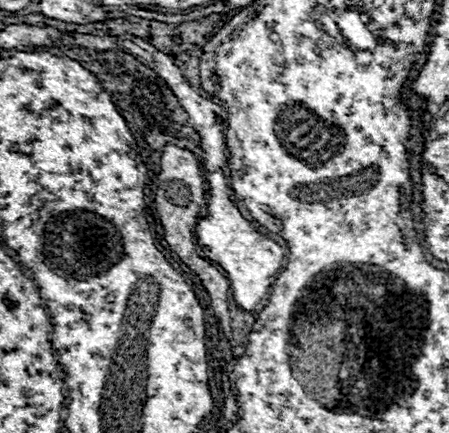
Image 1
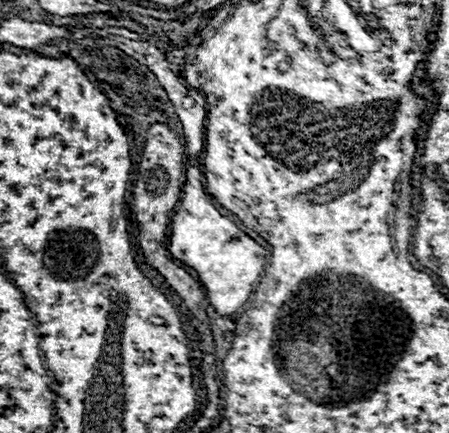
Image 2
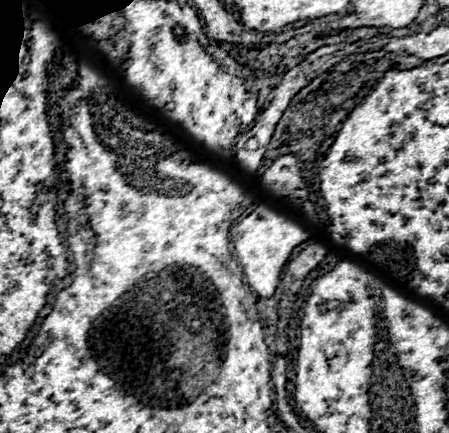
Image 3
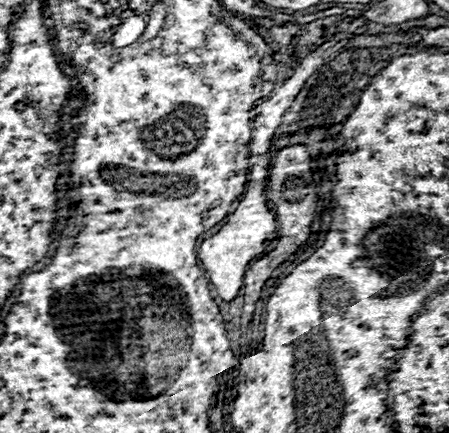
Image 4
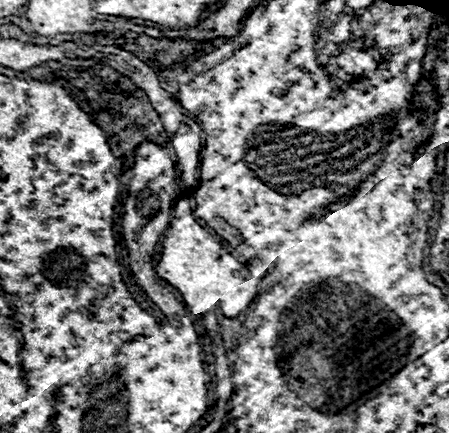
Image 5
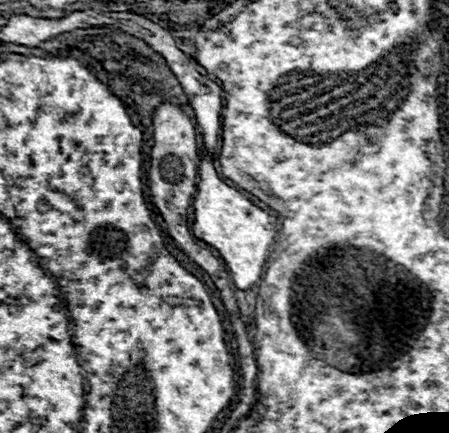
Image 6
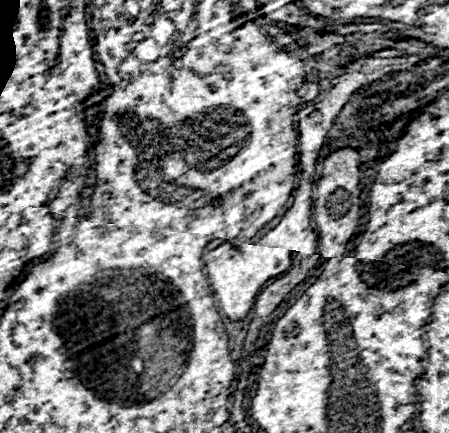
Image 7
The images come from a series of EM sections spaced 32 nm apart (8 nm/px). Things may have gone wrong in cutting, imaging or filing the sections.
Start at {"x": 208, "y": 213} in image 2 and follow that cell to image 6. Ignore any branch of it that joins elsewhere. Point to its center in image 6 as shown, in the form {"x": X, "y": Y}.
{"x": 226, "y": 220}

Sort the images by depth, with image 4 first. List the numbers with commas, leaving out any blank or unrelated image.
4, 1, 7, 2, 3, 5, 6

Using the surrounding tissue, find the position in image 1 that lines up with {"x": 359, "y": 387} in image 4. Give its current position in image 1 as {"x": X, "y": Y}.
{"x": 87, "y": 395}

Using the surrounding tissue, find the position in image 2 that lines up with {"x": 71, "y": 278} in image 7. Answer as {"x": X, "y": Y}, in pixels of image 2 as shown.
{"x": 391, "y": 286}

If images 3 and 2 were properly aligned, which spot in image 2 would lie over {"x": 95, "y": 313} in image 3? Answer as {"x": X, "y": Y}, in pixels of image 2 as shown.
{"x": 399, "y": 299}

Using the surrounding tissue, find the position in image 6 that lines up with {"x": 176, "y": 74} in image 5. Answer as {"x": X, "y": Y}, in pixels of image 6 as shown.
{"x": 192, "y": 34}

